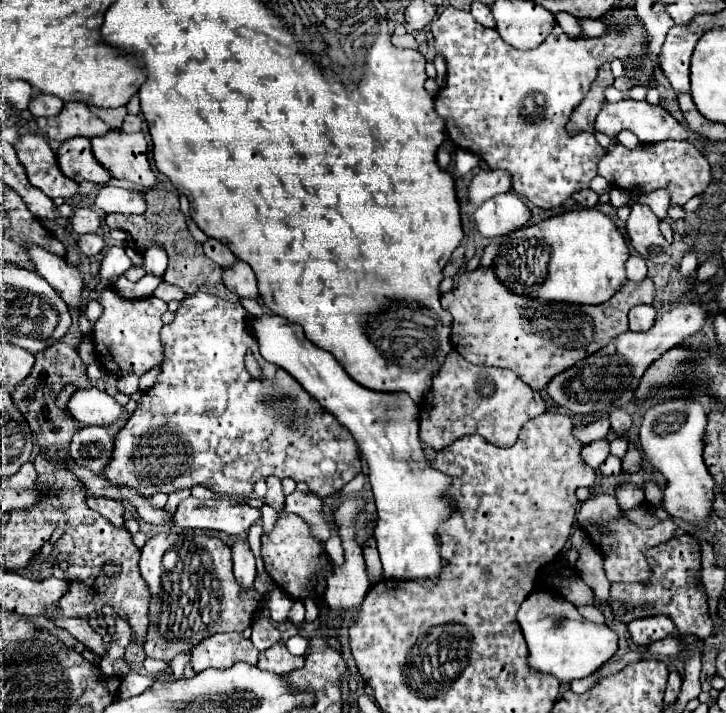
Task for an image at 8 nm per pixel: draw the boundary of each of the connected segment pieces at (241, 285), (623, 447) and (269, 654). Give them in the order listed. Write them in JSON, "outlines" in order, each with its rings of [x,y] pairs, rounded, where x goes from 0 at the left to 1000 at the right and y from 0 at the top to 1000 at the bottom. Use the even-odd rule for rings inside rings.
{"outlines":[[[[326,365],[318,376],[307,376],[310,401],[332,418],[357,418],[354,412],[354,390],[343,370]]],[[[844,612],[844,614],[842,614],[842,637],[858,642],[861,634],[864,634],[864,623],[866,623],[866,620],[864,620],[861,612]]],[[[379,903],[376,909],[365,912],[357,917],[357,931],[354,937],[360,940],[373,940],[379,945],[398,945],[404,940],[412,940],[417,937],[420,931],[420,923],[417,920],[404,920],[393,903]]]]}

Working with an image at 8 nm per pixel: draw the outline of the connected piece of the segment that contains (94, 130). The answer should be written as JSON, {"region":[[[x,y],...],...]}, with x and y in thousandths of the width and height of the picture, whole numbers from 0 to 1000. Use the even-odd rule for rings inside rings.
{"region":[[[90,143],[84,160],[73,165],[51,165],[51,177],[65,194],[79,199],[90,199],[103,191],[142,191],[150,182],[147,174],[114,143]]]}

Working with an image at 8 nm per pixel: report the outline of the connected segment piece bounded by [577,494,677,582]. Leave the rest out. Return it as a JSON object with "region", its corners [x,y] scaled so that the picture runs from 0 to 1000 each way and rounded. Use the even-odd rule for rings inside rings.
{"region":[[[822,693],[822,696],[814,696],[811,701],[806,701],[798,712],[795,735],[820,760],[820,769],[833,774],[833,805],[844,816],[888,816],[888,813],[894,813],[897,797],[886,777],[888,769],[899,769],[910,760],[924,757],[924,749],[933,741],[933,732],[927,727],[919,727],[899,741],[880,741],[861,727],[847,696],[836,696],[836,693]]]}

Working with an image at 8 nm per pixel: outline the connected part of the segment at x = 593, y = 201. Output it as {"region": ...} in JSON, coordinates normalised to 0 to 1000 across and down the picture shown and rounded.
{"region":[[[809,264],[809,266],[795,269],[789,278],[792,278],[792,283],[795,283],[798,289],[803,289],[803,292],[820,292],[820,289],[822,289],[822,278],[825,278],[825,275],[822,275],[817,266],[811,266],[811,264]]]}

